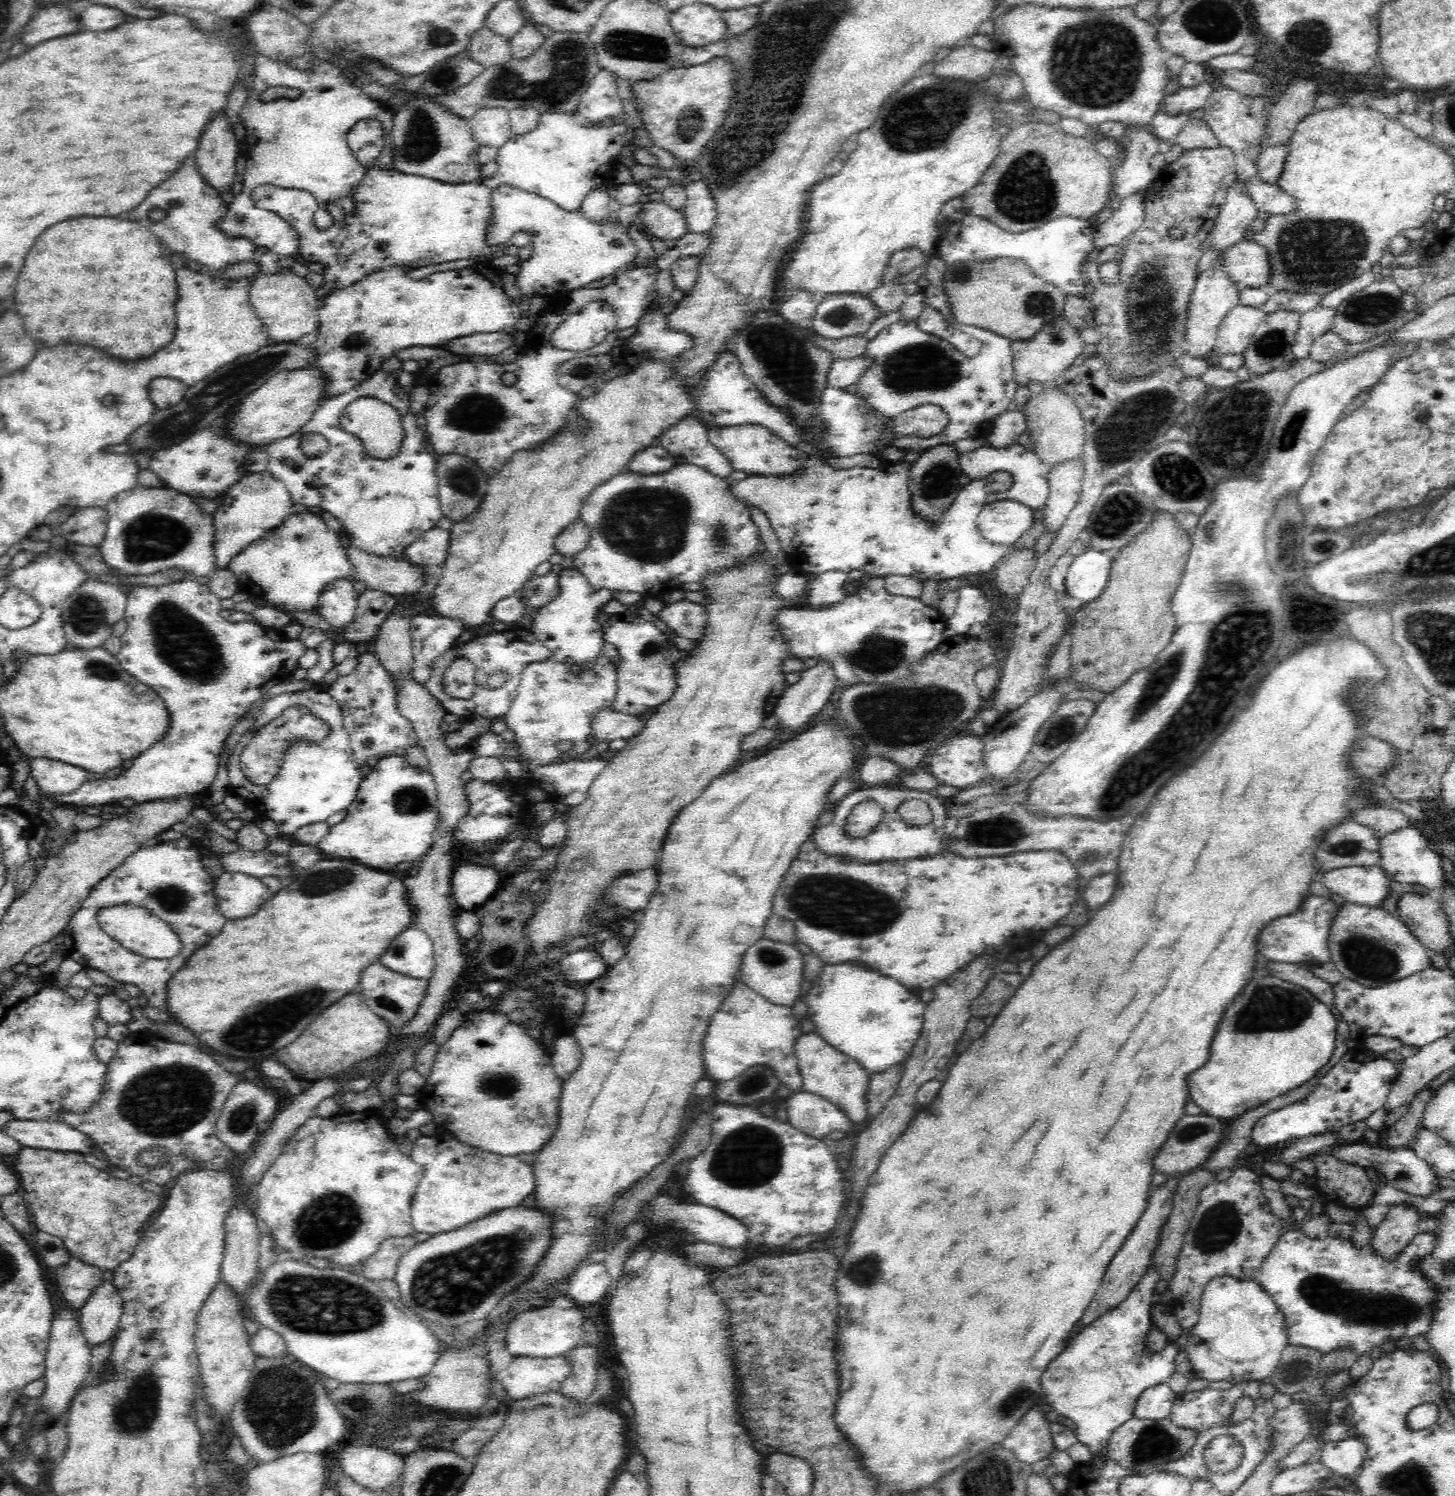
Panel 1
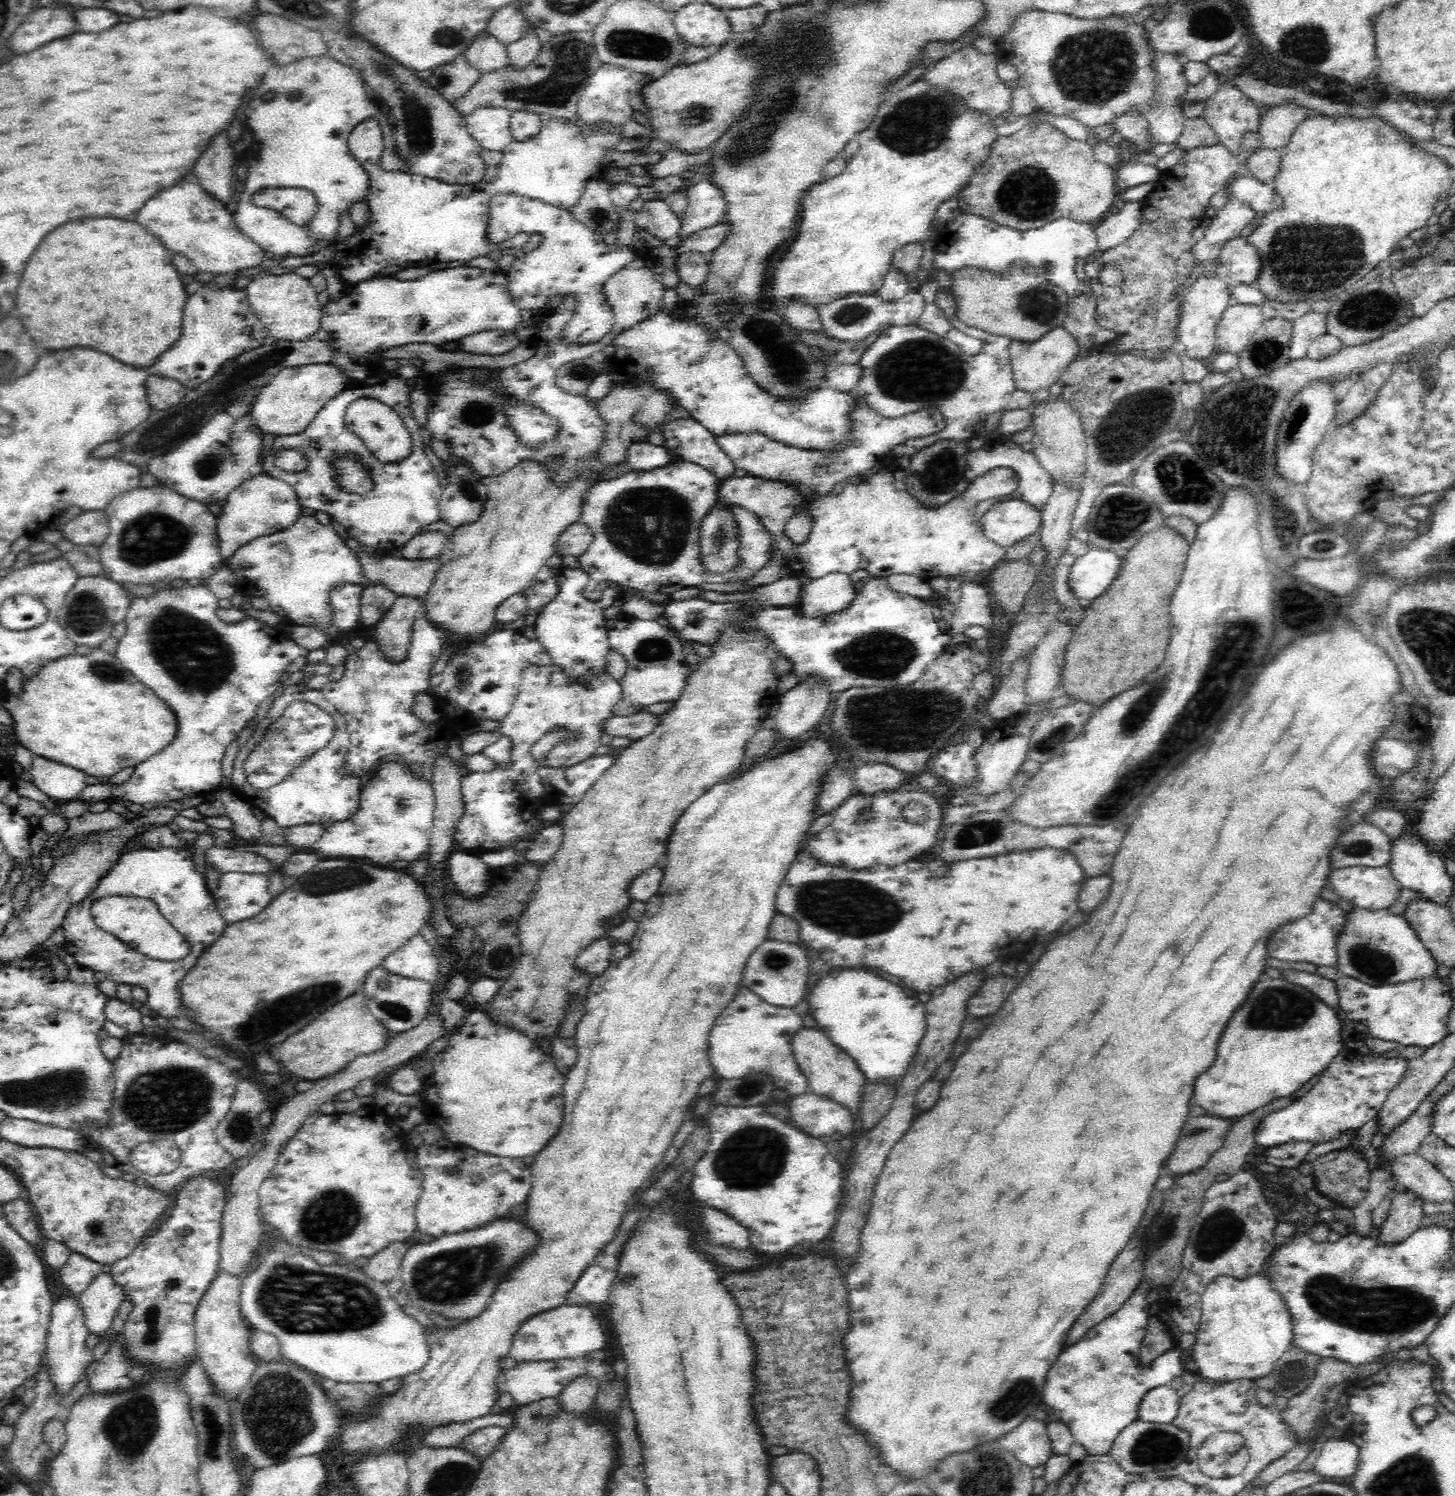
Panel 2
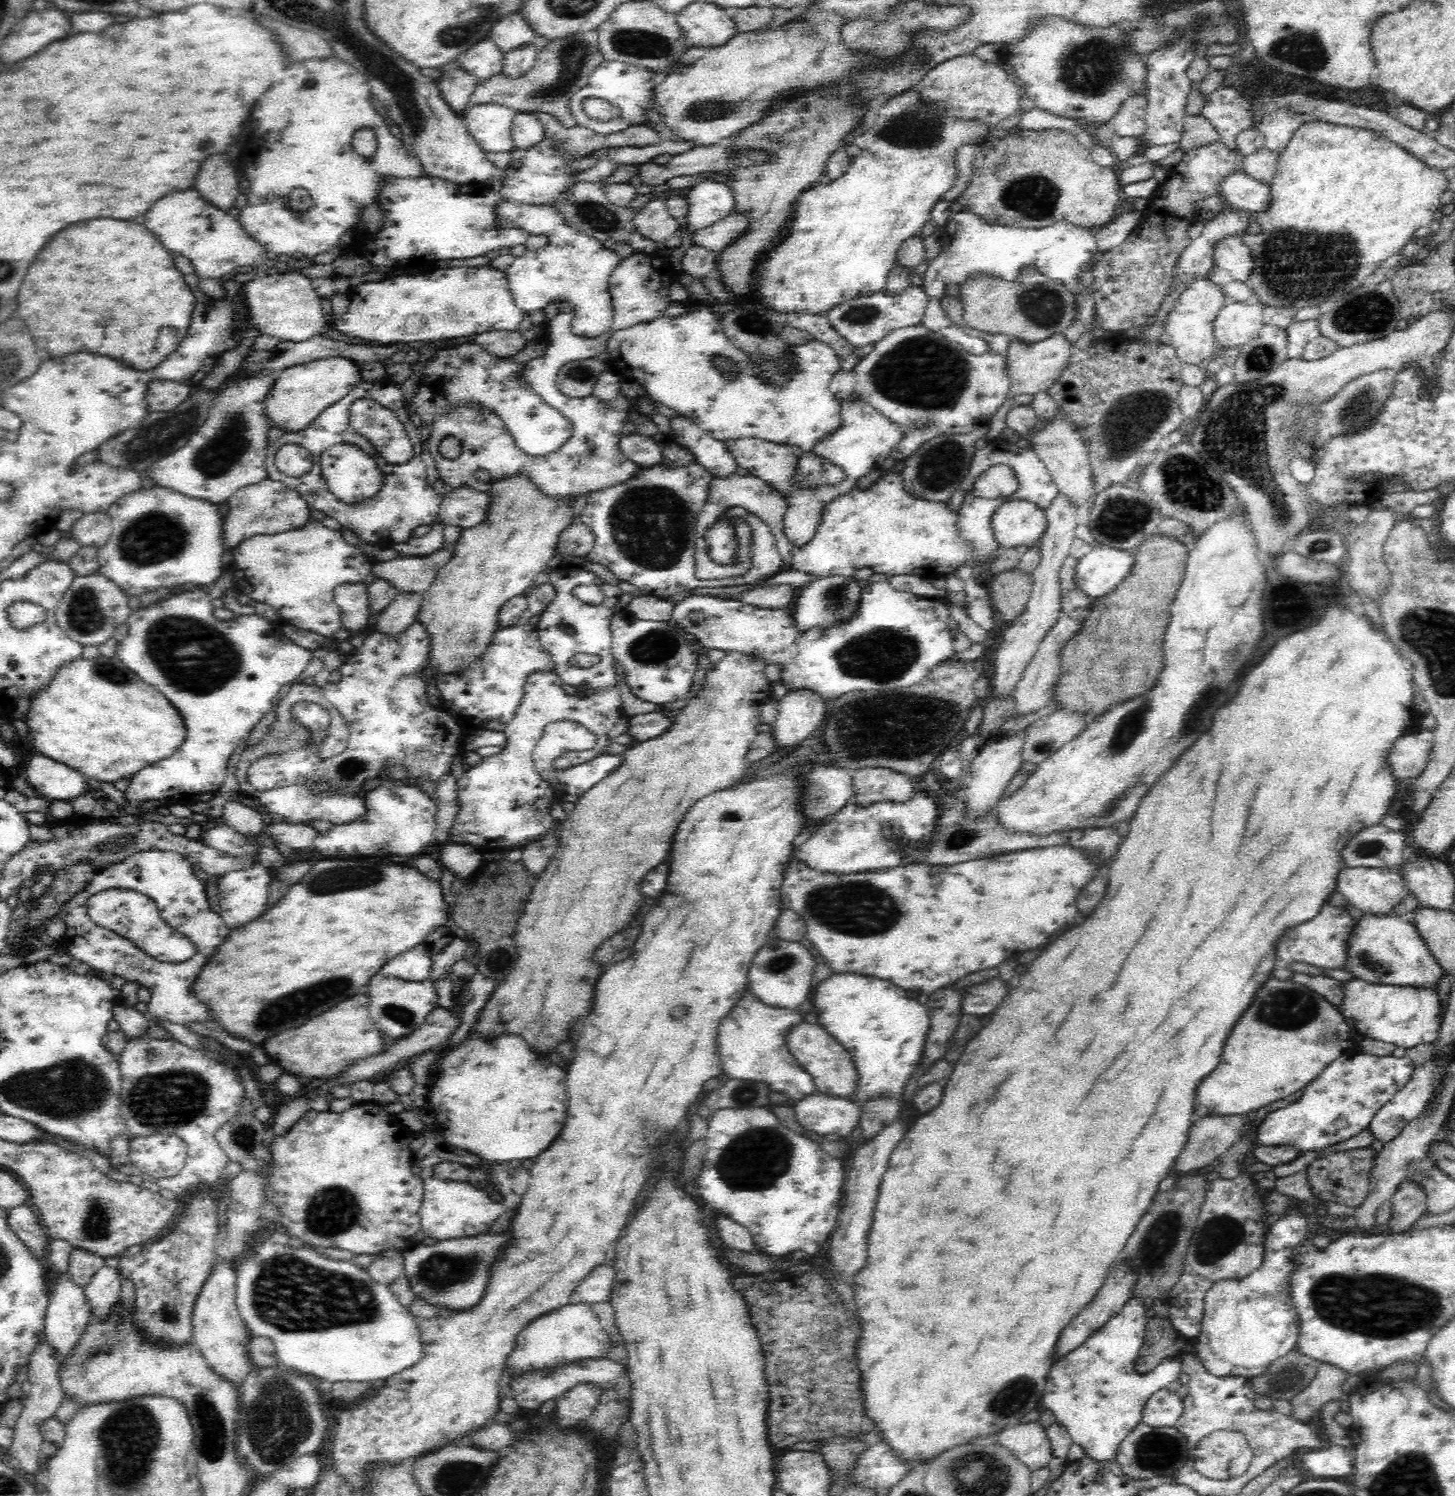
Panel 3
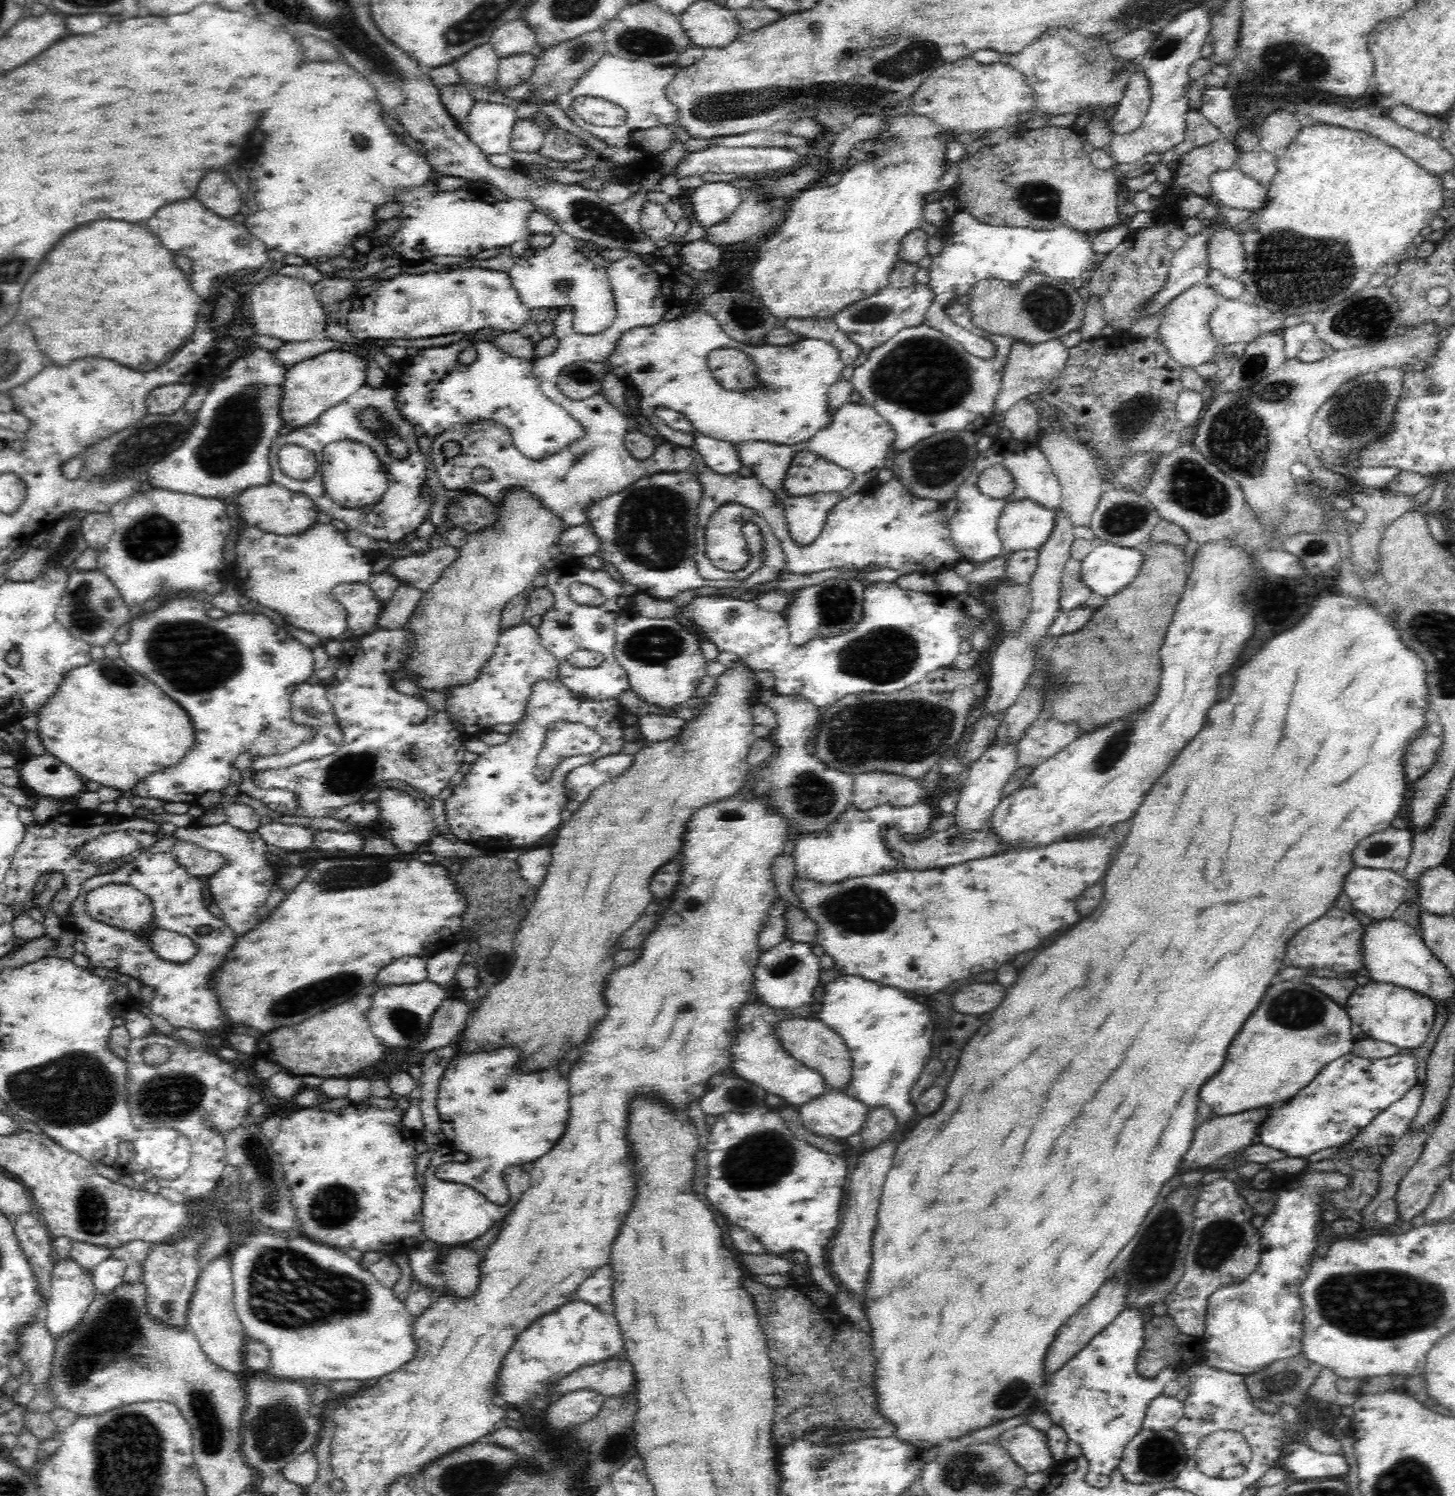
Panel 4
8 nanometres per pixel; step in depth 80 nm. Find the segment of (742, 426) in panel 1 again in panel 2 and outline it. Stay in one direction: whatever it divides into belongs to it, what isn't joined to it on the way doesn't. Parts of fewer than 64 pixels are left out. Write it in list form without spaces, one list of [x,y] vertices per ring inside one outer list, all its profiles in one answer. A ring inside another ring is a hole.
[[[863,400],[853,409],[853,442],[842,453],[803,449],[774,440],[762,432],[742,431],[714,436],[715,443],[735,464],[735,468],[746,470],[748,475],[765,479],[793,483],[804,494],[826,493],[846,484],[859,471],[872,469],[891,450],[909,438],[926,438],[930,434],[942,432],[946,428],[946,415],[934,407],[926,407],[909,412],[898,418],[886,418],[868,407]]]

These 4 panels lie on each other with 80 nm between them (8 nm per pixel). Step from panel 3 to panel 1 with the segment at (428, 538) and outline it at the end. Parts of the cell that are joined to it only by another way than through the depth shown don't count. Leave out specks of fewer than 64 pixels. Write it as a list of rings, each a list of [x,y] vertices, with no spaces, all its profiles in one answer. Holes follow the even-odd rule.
[[[432,528],[424,532],[422,535],[418,536],[405,553],[406,559],[410,564],[416,565],[418,568],[422,568],[426,571],[430,571],[433,566],[437,569],[443,567],[444,562],[449,554],[449,549],[451,546],[451,530],[444,530],[444,528]]]

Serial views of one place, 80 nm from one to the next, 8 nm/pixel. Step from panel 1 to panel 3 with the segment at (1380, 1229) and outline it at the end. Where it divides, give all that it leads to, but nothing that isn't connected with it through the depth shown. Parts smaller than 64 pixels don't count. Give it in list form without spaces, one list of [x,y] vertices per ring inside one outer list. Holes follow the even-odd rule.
[[[1405,1180],[1391,1198],[1391,1217],[1388,1221],[1389,1234],[1402,1234],[1427,1213],[1426,1193],[1415,1182]]]

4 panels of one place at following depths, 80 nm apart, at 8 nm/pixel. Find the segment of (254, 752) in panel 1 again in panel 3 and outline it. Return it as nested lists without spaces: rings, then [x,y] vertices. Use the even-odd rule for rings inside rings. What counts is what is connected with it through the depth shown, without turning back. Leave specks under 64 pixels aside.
[[[414,621],[398,638],[387,638],[379,632],[368,635],[364,638],[362,646],[356,648],[356,652],[350,654],[348,660],[340,667],[341,679],[337,683],[324,684],[326,700],[338,709],[348,723],[348,750],[331,760],[319,760],[320,750],[331,732],[331,716],[322,705],[300,701],[291,708],[291,719],[309,732],[309,739],[301,747],[288,749],[283,753],[266,753],[255,758],[248,767],[246,781],[256,790],[265,791],[288,783],[303,783],[312,779],[318,782],[328,777],[330,783],[340,793],[358,793],[366,780],[392,775],[416,784],[430,782],[435,786],[443,774],[450,773],[454,760],[452,754],[461,752],[461,746],[458,742],[445,742],[450,732],[460,734],[460,730],[456,728],[448,730],[448,719],[445,713],[441,708],[432,708],[428,703],[426,688],[430,680],[424,677],[424,670],[429,668],[432,662],[432,637],[430,631],[426,631],[422,621]]]

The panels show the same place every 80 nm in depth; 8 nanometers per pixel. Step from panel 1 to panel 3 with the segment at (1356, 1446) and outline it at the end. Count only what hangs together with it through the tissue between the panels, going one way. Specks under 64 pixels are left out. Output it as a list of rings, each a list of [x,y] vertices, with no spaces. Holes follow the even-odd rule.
[[[1331,1445],[1318,1450],[1302,1450],[1297,1467],[1314,1478],[1340,1478],[1353,1472],[1355,1449]]]

